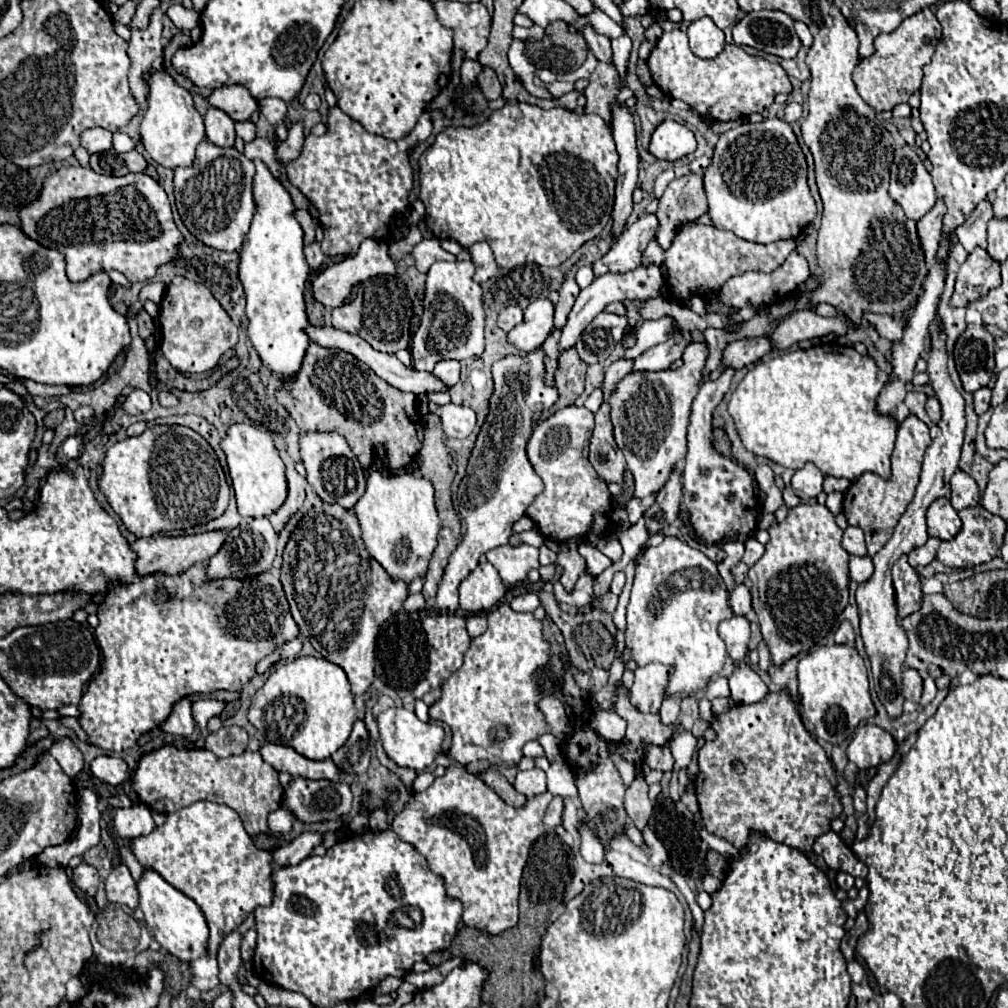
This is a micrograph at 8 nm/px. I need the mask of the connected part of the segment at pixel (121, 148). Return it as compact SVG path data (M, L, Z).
M115 132L115 134L113 134L113 148L115 148L117 152L129 152L129 150L135 148L135 142L131 140L129 134L125 134L125 132Z

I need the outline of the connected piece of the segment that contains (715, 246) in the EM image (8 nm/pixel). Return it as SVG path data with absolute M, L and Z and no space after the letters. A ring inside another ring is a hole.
M689 222L689 224L685 224L685 228L681 228L681 232L677 232L669 250L661 250L657 240L651 240L647 250L643 252L643 264L661 266L661 260L665 260L665 266L669 268L667 284L671 288L675 288L675 292L677 292L673 296L689 306L689 296L721 290L721 284L725 284L725 280L729 280L731 276L737 276L747 270L773 272L773 268L777 268L777 264L783 264L785 256L789 256L791 250L795 250L795 238L777 240L771 244L743 242L733 232L725 232L719 228Z

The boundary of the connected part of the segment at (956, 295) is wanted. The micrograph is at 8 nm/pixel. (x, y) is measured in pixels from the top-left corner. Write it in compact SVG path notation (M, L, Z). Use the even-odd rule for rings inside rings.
M975 248L961 264L949 304L953 308L967 306L985 296L991 288L997 288L997 284L1001 284L1001 266L983 248Z

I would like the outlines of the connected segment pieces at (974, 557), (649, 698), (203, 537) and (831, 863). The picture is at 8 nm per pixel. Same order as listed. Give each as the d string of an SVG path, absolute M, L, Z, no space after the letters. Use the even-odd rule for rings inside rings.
M979 504L973 506L973 508L961 510L959 512L959 518L963 522L961 532L955 538L951 538L949 542L941 542L941 546L937 550L937 560L943 562L949 568L957 568L959 570L959 568L983 564L983 562L989 562L991 558L995 558L999 554L1001 544L1003 544L1005 520L1001 516L993 516L991 512L987 512Z
M647 664L635 670L635 682L631 686L629 700L643 714L657 714L665 694L665 680L669 668L663 664Z
M205 532L205 534L197 534L197 536L179 536L179 538L169 538L169 536L157 534L157 536L151 536L151 538L139 538L139 540L131 542L129 546L137 554L135 572L137 572L137 576L143 578L143 576L157 574L157 572L163 572L167 576L181 574L189 566L207 562L209 556L213 556L221 548L223 542L225 542L223 532Z
M833 830L817 836L815 842L813 842L813 850L815 850L815 854L823 856L827 866L835 872L847 872L855 878L857 876L861 876L861 878L867 876L865 864L853 854L853 850Z

